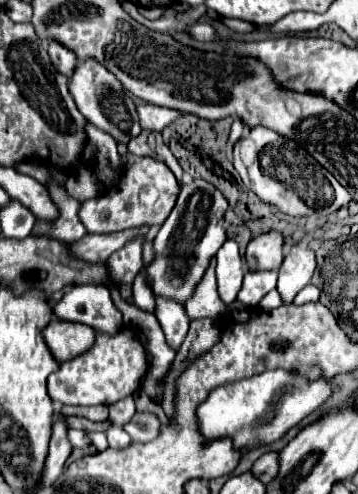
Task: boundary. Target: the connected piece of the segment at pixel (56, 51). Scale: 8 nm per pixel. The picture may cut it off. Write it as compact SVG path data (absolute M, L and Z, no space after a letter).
M49 42L49 56L57 72L63 72L63 76L71 78L71 72L75 70L75 64L77 64L77 56L65 46L61 46L59 42Z

